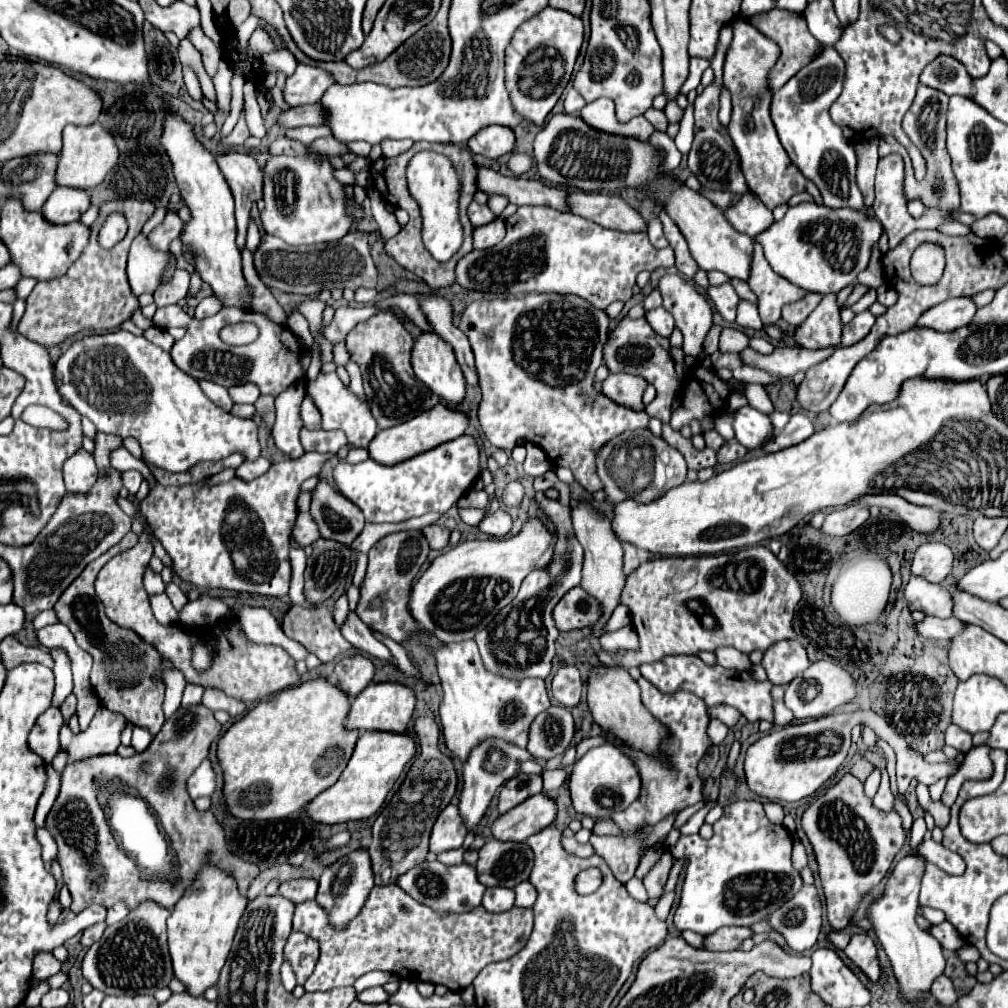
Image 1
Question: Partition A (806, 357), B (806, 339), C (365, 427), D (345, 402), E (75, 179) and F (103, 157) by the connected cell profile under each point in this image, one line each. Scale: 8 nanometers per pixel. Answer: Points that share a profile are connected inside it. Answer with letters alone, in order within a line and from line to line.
A
B
C D
E F

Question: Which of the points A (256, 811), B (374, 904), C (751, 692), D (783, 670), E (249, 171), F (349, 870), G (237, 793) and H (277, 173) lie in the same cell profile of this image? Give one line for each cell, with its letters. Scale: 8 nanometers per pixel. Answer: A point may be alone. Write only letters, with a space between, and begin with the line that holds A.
A G
B
C
D
E
F
H

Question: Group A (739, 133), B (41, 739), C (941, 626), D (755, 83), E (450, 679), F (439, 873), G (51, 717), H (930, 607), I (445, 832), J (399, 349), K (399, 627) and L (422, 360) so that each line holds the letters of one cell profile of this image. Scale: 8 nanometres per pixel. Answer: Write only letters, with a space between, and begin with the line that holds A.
A D
B G
C
E
F
H
I
J
K
L

